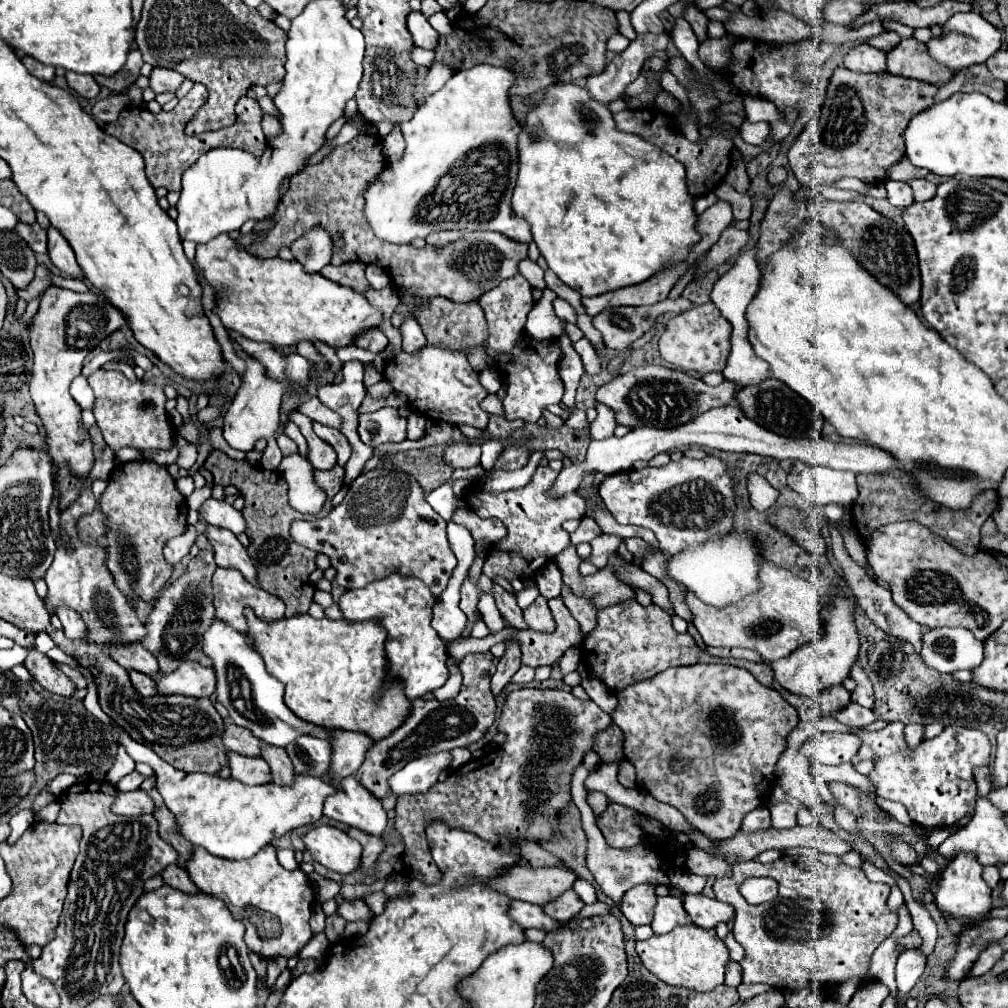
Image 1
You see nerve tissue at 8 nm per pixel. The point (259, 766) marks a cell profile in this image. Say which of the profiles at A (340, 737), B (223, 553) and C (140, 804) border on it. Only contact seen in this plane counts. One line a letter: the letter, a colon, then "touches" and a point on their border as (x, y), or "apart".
A: touches (250, 784)
B: apart
C: apart

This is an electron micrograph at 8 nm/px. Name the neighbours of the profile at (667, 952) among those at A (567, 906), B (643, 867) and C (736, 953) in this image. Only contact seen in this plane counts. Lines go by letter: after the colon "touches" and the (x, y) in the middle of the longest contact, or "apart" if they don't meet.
A: apart
B: apart
C: touches (727, 948)

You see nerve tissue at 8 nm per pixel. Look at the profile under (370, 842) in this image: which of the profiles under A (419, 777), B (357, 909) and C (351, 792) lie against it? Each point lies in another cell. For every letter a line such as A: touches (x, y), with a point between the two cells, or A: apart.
A: apart
B: apart
C: touches (366, 833)

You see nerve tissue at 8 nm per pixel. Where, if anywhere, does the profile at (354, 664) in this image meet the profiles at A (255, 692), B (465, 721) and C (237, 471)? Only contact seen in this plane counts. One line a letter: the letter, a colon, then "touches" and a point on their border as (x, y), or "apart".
A: touches (284, 688)
B: touches (398, 725)
C: touches (296, 615)

